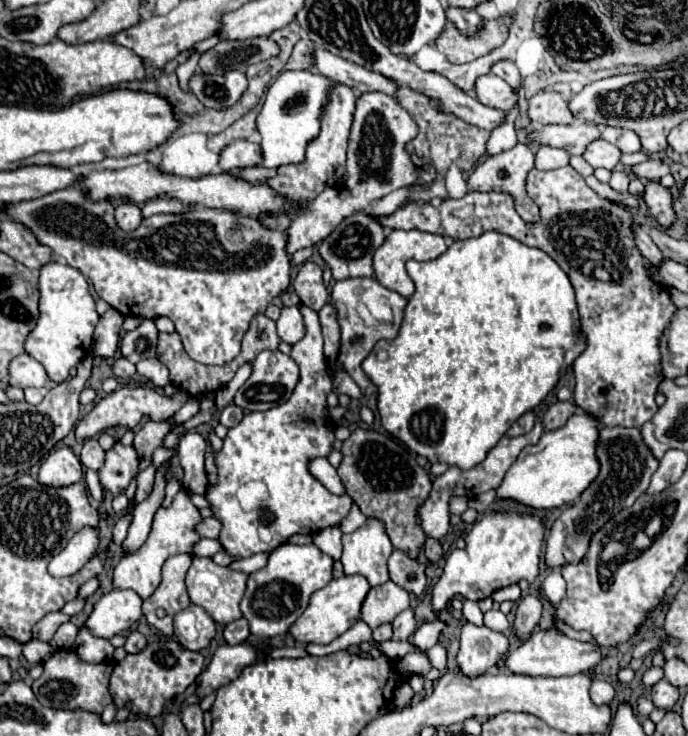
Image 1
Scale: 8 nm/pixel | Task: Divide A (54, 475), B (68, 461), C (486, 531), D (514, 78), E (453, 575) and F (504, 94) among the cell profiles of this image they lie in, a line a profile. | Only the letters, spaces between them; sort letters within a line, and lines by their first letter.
A B
C E
D
F

